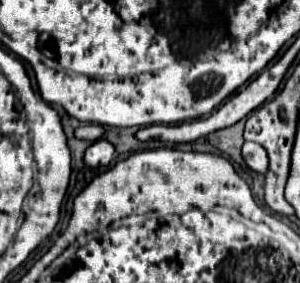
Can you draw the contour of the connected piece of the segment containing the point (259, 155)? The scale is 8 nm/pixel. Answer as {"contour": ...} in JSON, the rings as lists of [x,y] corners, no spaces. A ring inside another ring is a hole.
{"contour":[[[244,142],[242,146],[242,158],[254,172],[266,172],[268,168],[268,156],[266,150],[256,142]]]}

